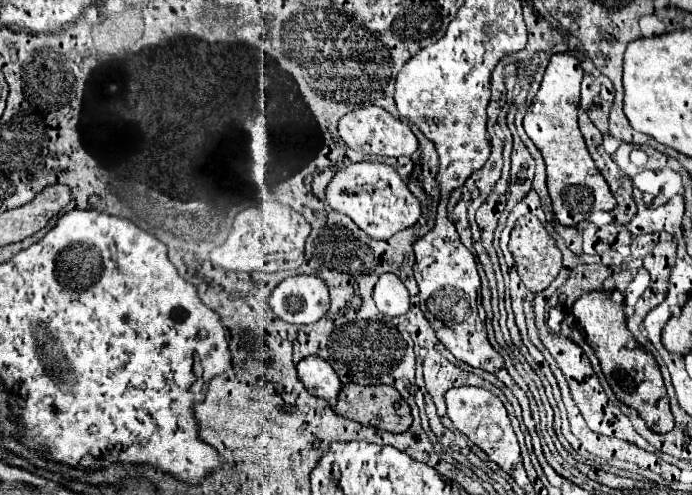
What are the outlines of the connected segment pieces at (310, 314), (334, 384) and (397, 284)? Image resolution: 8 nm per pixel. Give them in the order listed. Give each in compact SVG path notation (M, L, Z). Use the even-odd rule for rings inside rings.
M314 275L288 277L270 295L274 315L294 325L310 325L322 319L328 311L328 301L328 287Z
M316 355L304 357L296 365L296 369L298 369L298 379L312 395L322 397L330 403L336 401L342 383L340 383L336 371L324 359L320 359Z
M384 273L384 275L380 275L380 279L374 287L374 303L380 309L380 313L384 313L388 317L404 315L410 307L408 289L396 275Z

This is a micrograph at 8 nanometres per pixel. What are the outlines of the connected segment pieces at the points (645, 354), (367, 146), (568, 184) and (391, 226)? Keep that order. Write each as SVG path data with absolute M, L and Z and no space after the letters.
M584 293L572 307L572 313L578 321L578 327L582 329L586 343L594 349L604 377L608 381L608 385L612 387L612 391L616 393L616 397L638 411L638 415L646 421L646 425L656 431L656 433L670 433L674 429L674 417L670 413L670 405L668 405L668 395L662 383L662 373L658 363L654 361L652 353L642 349L632 335L628 335L626 329L626 319L624 319L624 311L622 305L614 303L610 299L610 295L606 293Z
M374 105L366 107L366 109L356 109L348 115L344 115L338 123L338 131L350 149L360 151L370 157L374 157L374 155L400 157L400 155L410 155L412 151L418 149L418 139L414 137L410 127L404 121L394 119L390 113L386 113L384 109L374 107Z
M572 53L552 55L544 71L540 89L524 115L524 129L534 145L540 149L546 163L546 183L554 215L566 227L574 227L586 221L594 211L612 211L616 207L616 199L612 197L604 177L600 177L600 171L596 169L578 129L576 109L580 101L580 77L580 61Z
M372 161L354 163L338 171L328 183L326 201L334 211L348 215L372 239L392 237L394 233L412 227L420 217L420 203L412 197L404 181L400 181L400 175L390 165Z

